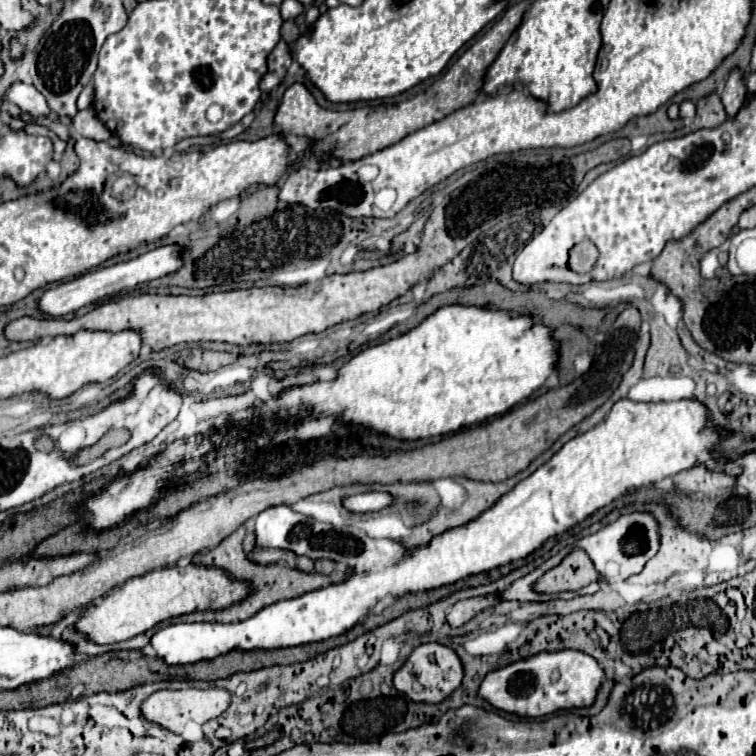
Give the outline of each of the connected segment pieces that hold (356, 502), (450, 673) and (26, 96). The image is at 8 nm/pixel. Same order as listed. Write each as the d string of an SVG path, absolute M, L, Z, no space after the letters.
M368 491L368 493L356 493L346 499L342 499L342 507L352 513L376 513L394 503L394 495L386 491Z
M424 643L416 647L406 663L396 671L394 675L394 687L402 693L406 693L412 701L422 703L440 703L444 701L454 689L460 687L464 677L460 657L454 653L454 649L440 645L440 643Z
M14 83L8 89L6 101L18 105L22 111L34 115L34 117L50 117L50 107L44 99L44 95L34 87L26 83Z

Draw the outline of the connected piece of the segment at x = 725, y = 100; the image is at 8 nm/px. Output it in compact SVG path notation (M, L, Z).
M734 69L730 73L730 77L726 79L726 85L722 91L722 105L728 113L728 117L734 117L740 111L742 101L744 101L744 93L746 93L746 87L742 83L742 75L738 73L738 69Z

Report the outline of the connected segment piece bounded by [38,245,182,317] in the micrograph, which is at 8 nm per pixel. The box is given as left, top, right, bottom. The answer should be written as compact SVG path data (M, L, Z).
M164 245L164 247L158 247L158 249L152 249L136 259L130 259L130 261L122 261L122 263L116 263L116 265L110 265L110 267L102 267L102 269L96 269L96 271L90 271L90 273L84 273L72 281L66 281L66 283L60 283L52 289L46 289L38 301L38 307L44 315L50 315L50 317L62 317L62 315L68 315L68 313L74 313L78 311L80 307L84 305L90 305L102 297L108 297L112 293L118 293L122 289L134 289L136 285L140 283L146 283L146 281L152 281L152 279L158 279L158 277L164 277L164 275L170 275L174 273L176 269L180 269L180 255L178 255L178 245Z

